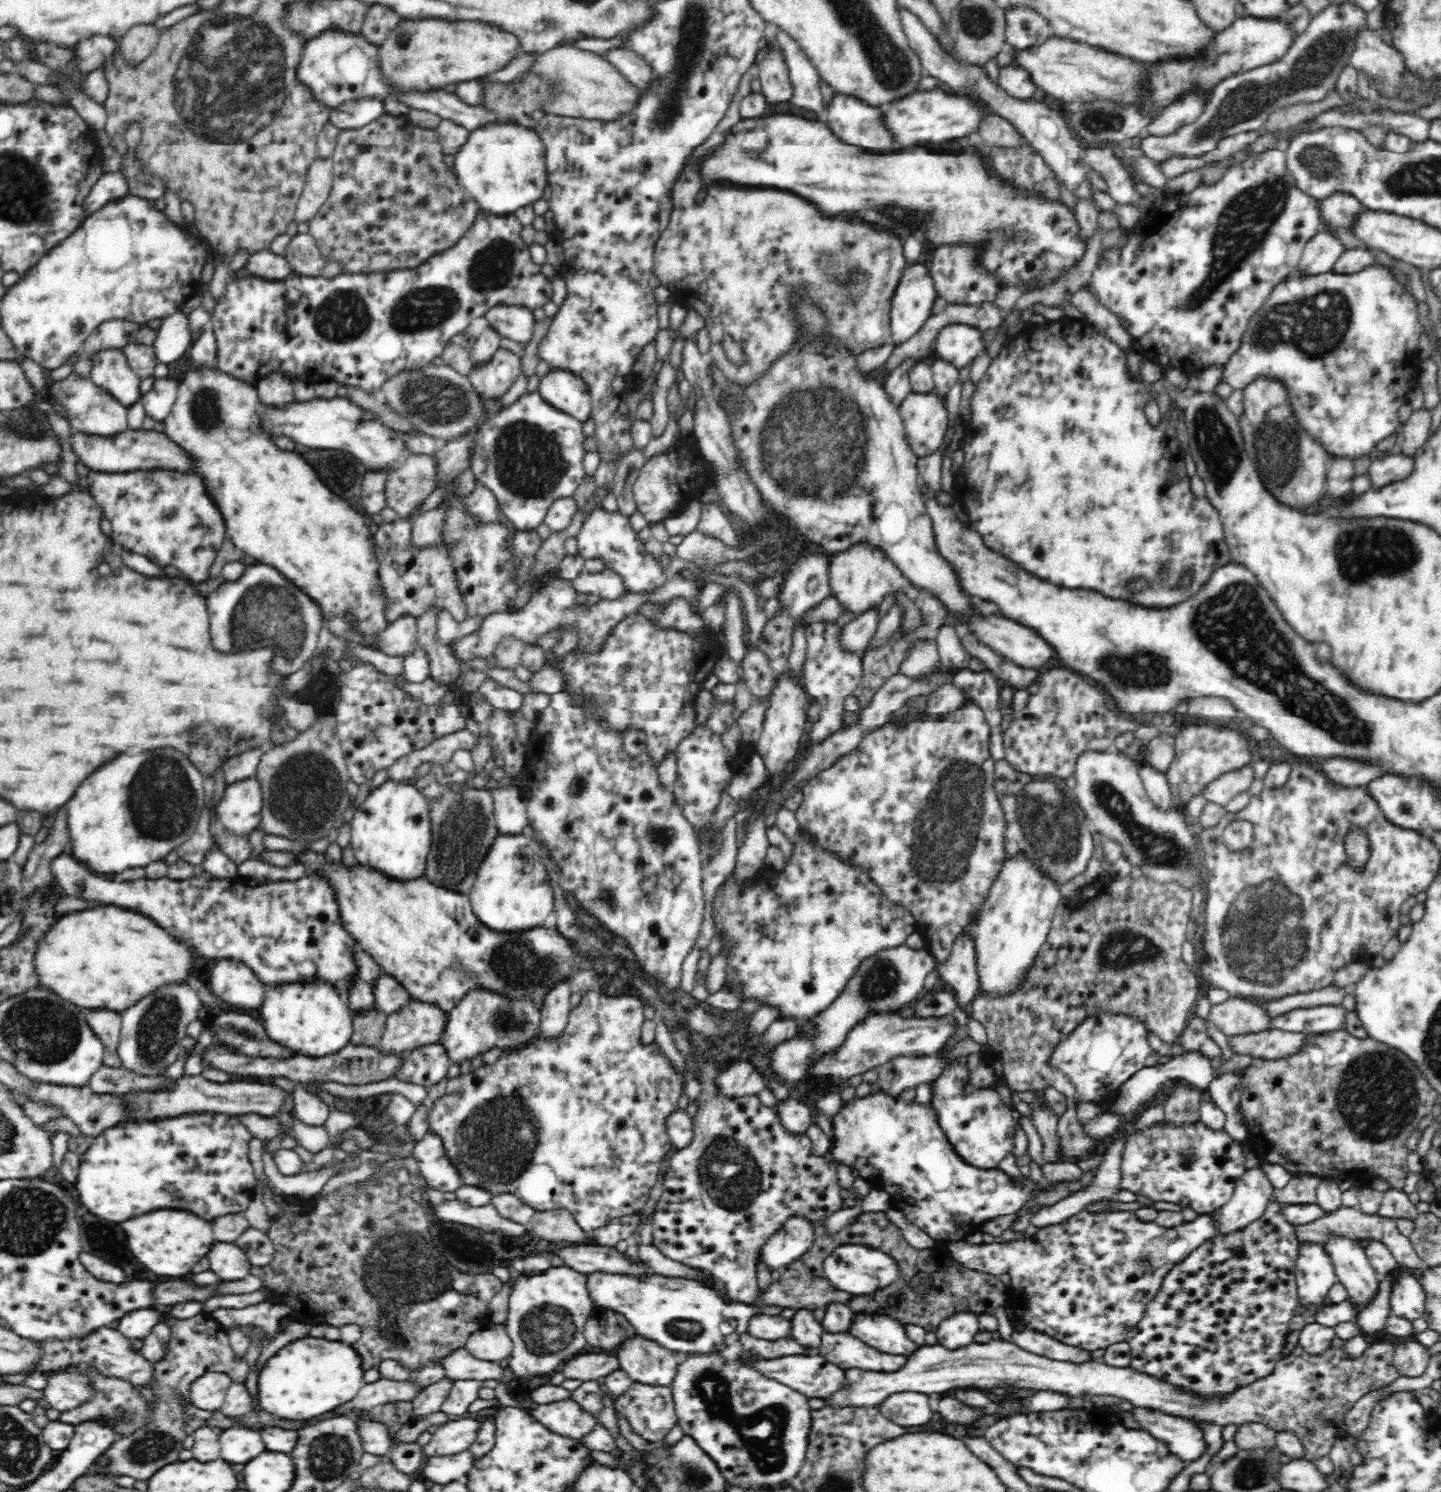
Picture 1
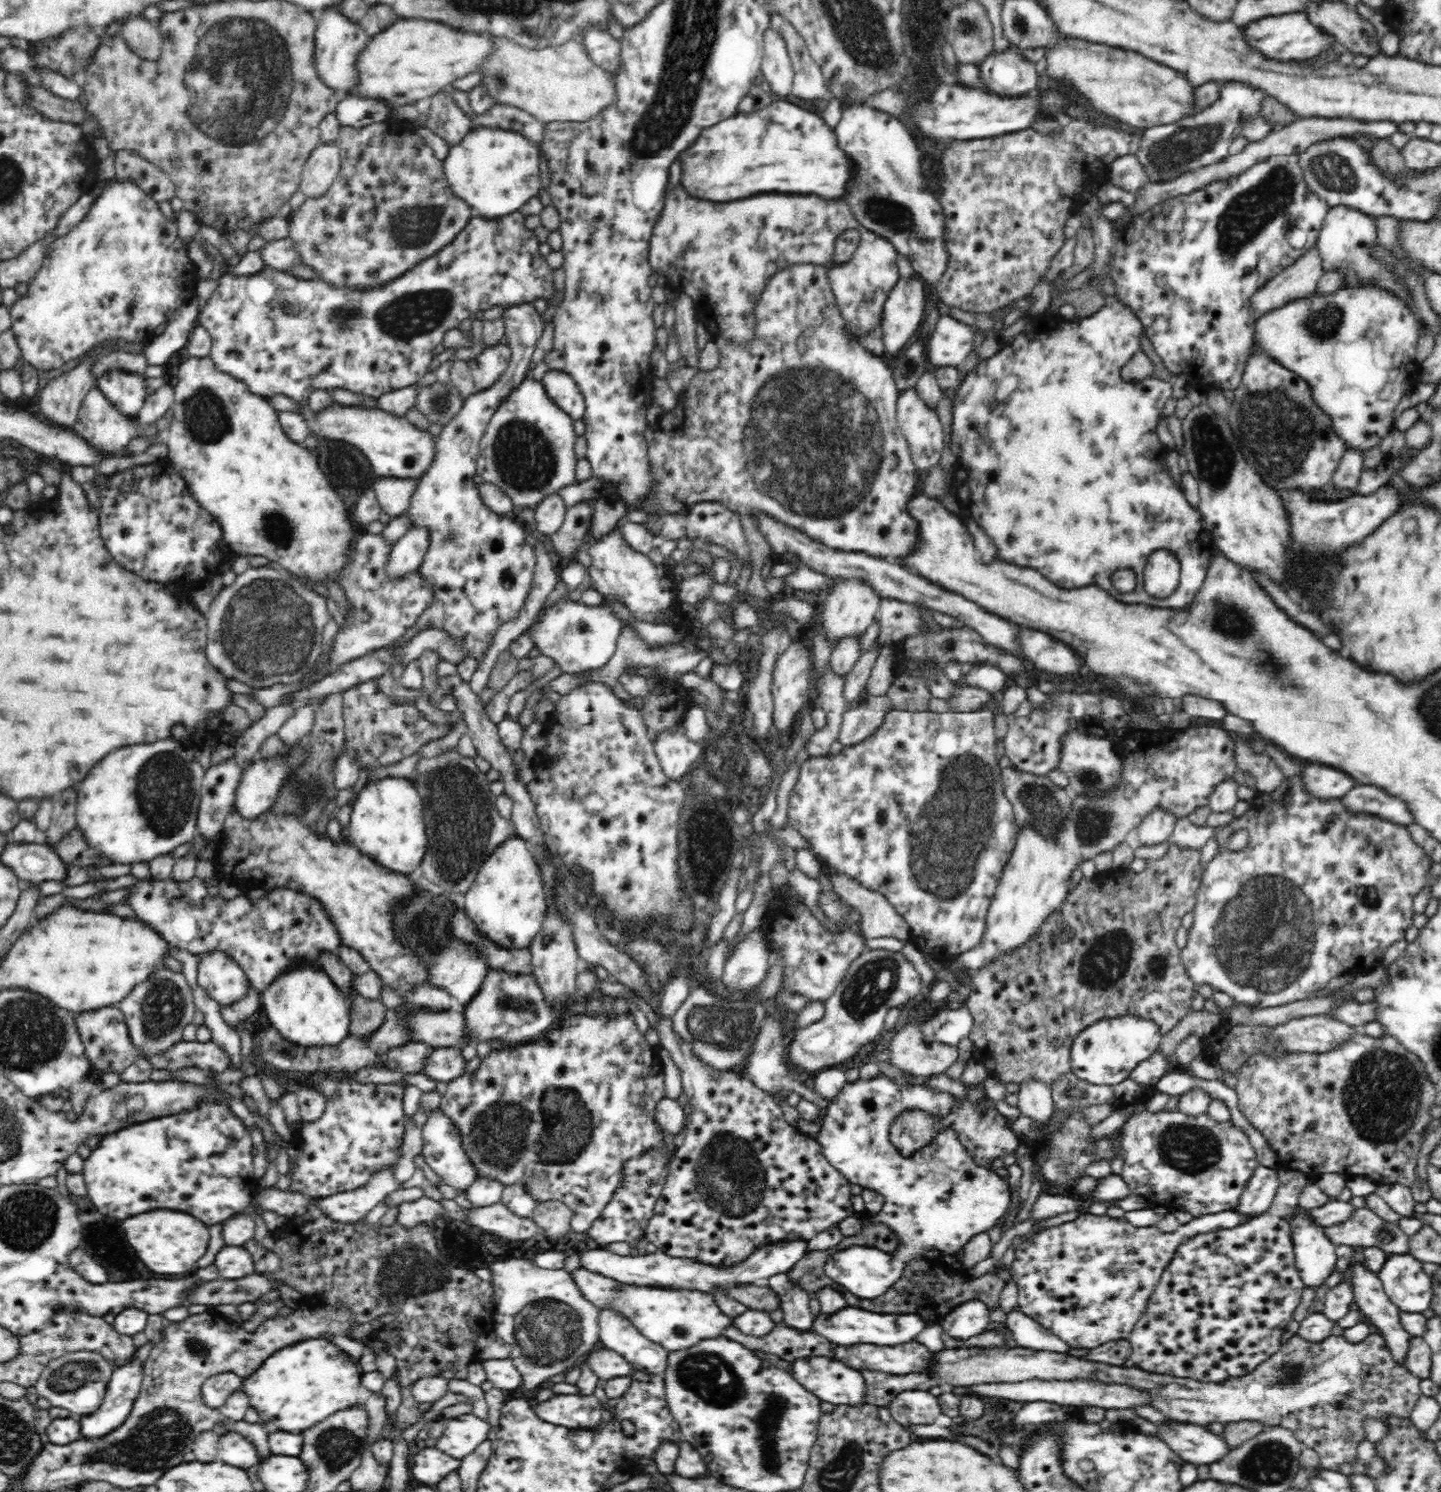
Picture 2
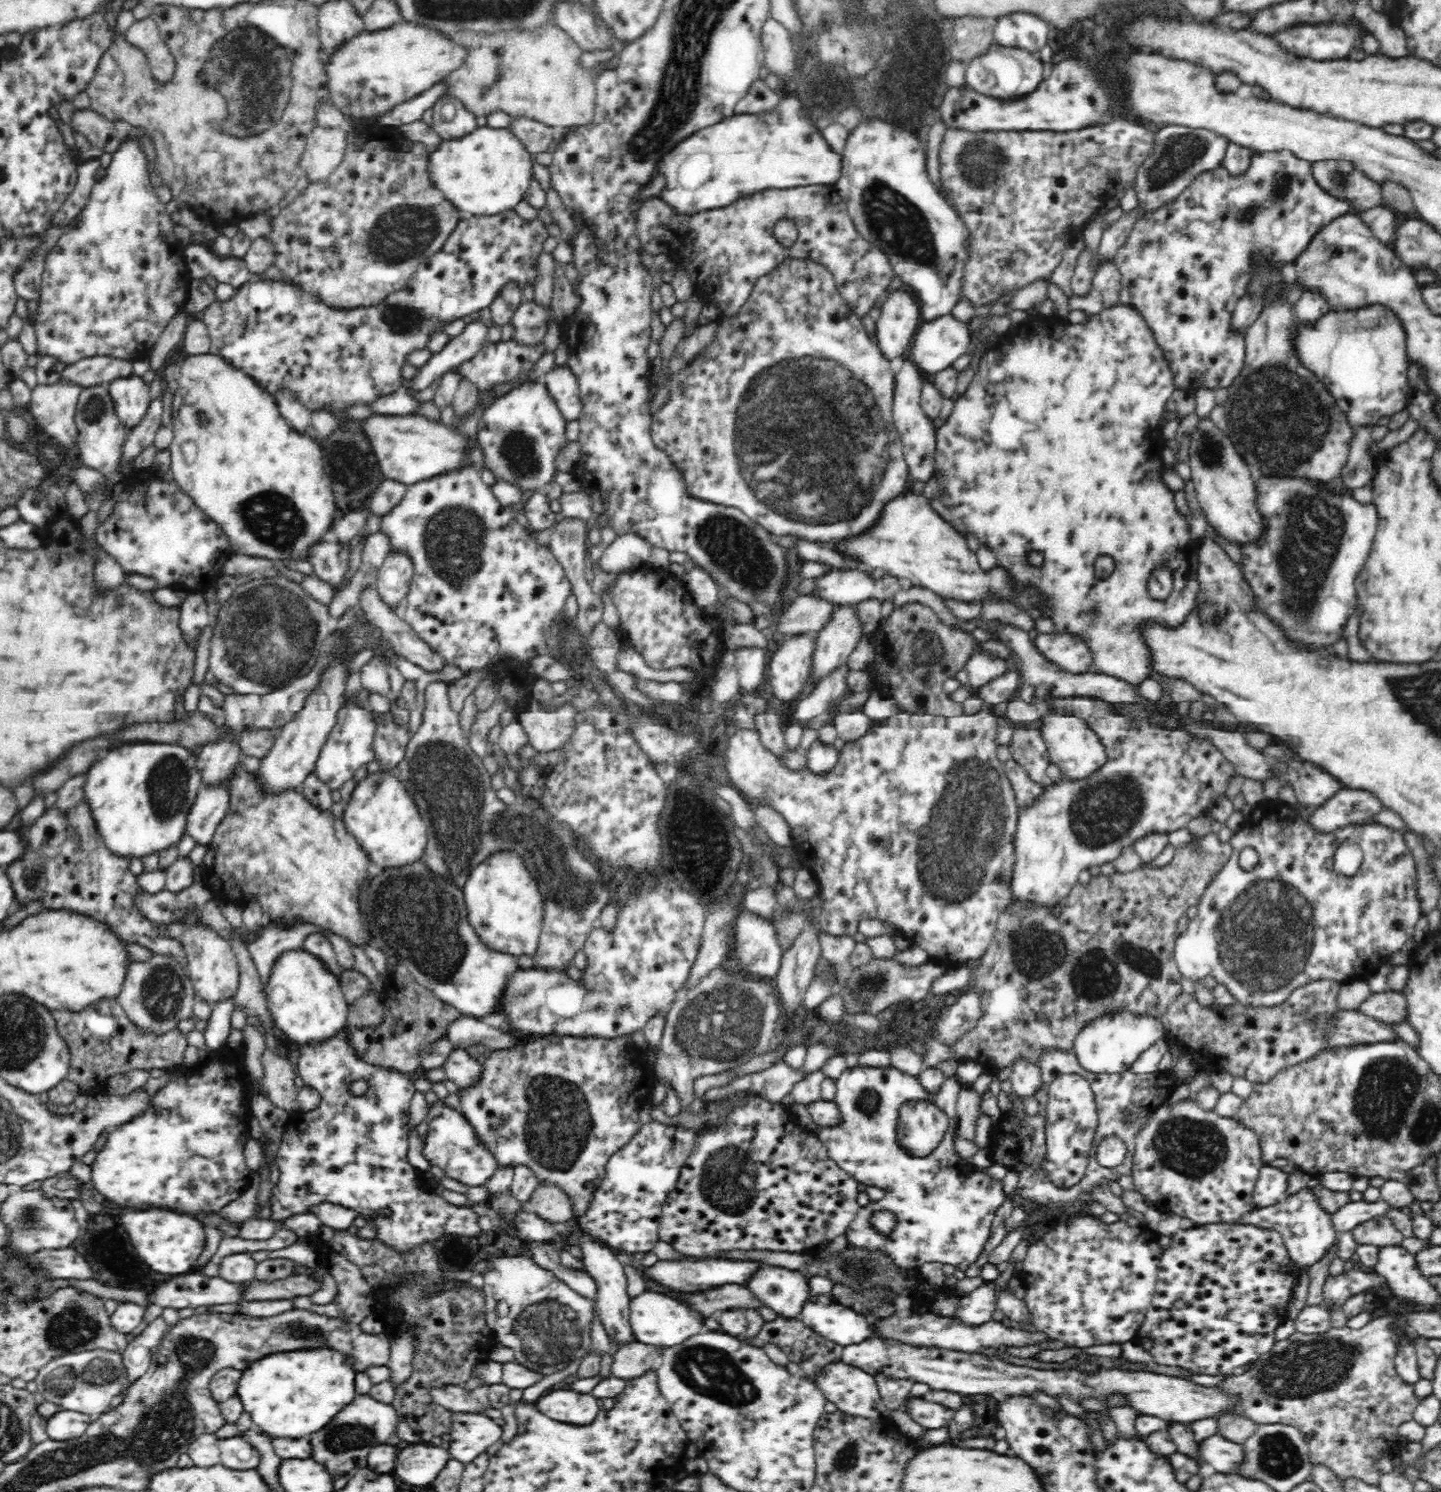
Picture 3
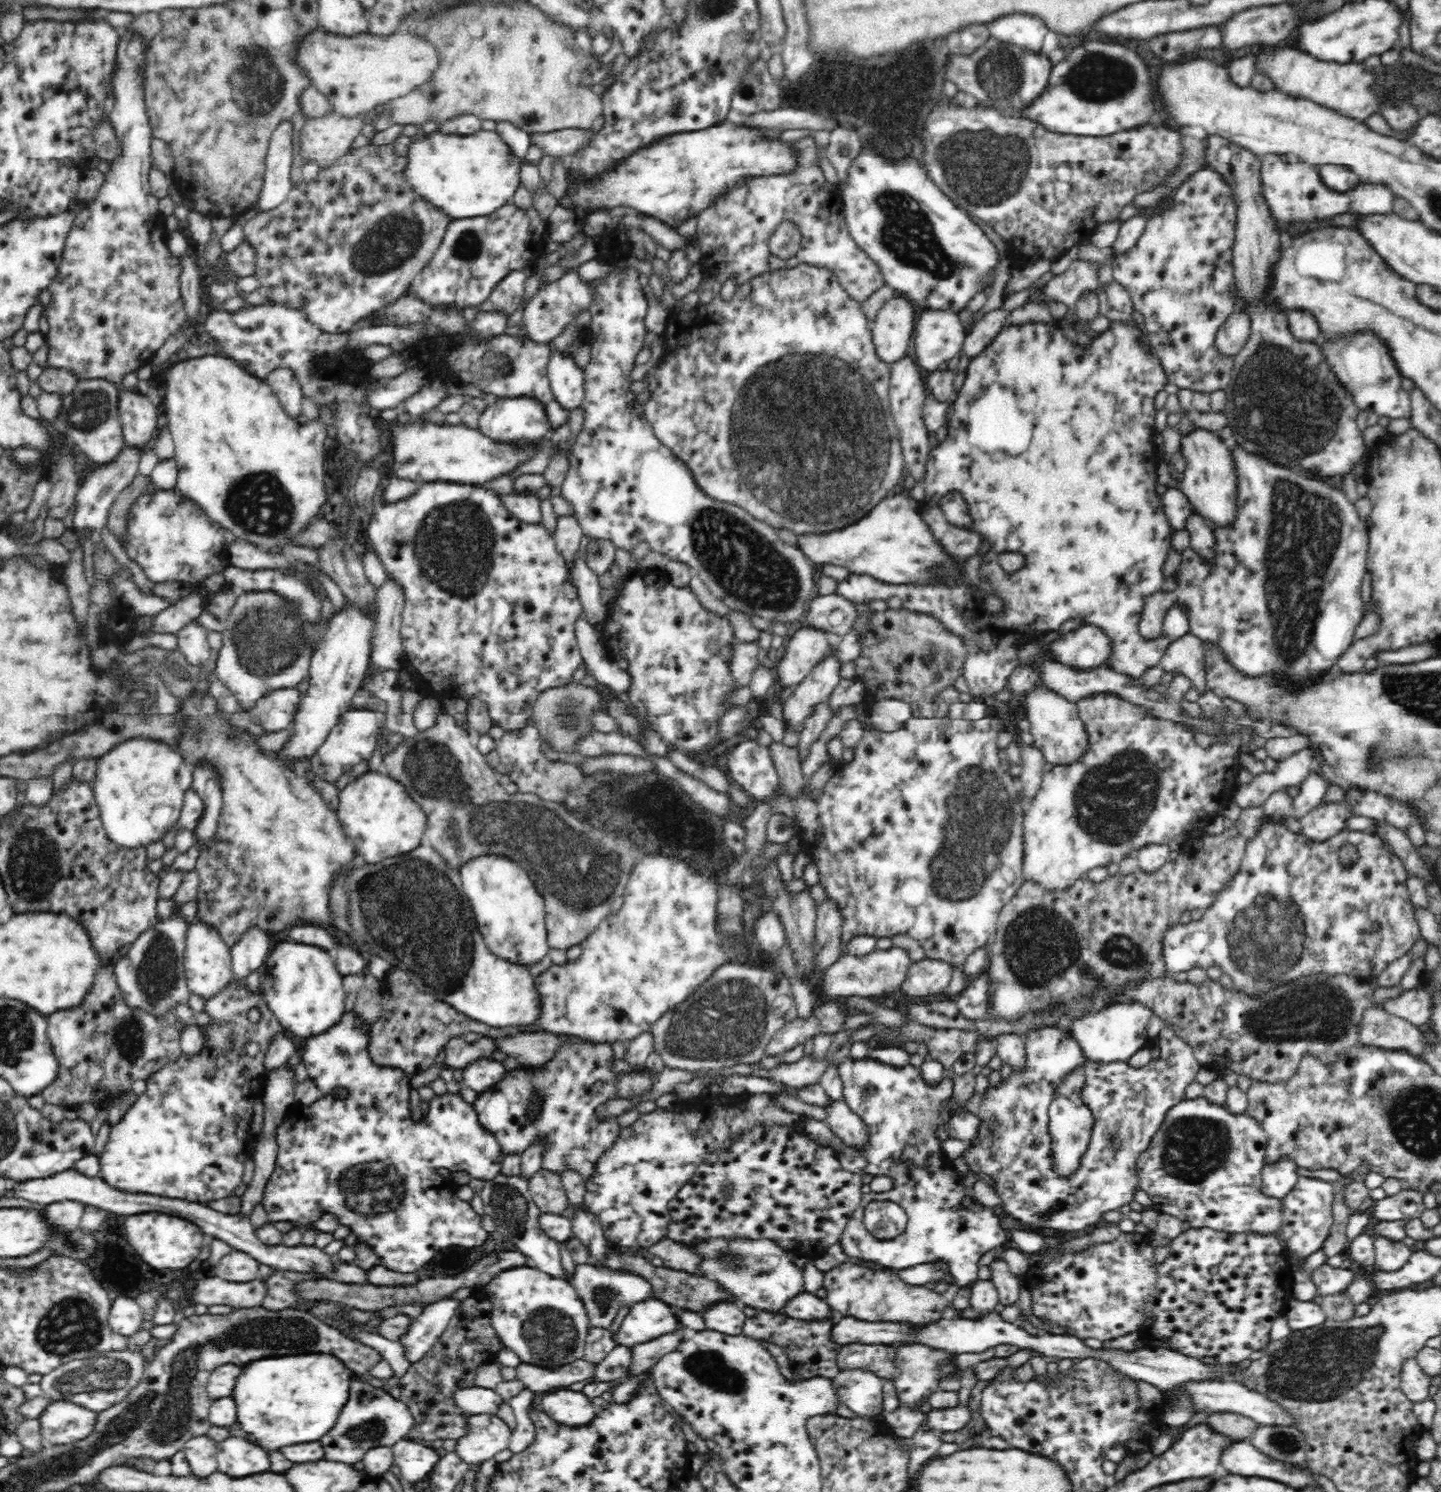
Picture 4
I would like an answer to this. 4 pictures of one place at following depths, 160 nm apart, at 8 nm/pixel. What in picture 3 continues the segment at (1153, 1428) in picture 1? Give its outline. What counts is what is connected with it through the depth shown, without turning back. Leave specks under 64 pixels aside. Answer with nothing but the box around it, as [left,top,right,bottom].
[1199,1432,1247,1474]

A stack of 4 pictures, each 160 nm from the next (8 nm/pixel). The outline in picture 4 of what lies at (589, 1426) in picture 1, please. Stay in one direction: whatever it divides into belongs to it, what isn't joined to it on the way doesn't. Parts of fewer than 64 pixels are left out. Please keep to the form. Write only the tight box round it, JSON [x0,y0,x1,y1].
[536,1390,599,1427]

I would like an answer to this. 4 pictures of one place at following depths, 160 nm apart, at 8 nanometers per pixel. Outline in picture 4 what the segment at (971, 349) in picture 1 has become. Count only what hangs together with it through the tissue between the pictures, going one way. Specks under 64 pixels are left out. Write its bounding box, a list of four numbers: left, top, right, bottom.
[909,309,966,372]

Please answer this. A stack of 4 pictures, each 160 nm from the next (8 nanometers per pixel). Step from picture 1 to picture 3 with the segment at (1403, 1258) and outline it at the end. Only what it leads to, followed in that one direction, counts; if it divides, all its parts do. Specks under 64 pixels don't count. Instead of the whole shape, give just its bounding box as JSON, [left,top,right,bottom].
[1351,1216,1404,1247]

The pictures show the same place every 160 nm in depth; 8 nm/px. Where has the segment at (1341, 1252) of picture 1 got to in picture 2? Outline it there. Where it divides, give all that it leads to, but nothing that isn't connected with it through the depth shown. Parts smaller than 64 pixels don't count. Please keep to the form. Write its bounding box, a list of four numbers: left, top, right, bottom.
[1349,1255,1414,1368]

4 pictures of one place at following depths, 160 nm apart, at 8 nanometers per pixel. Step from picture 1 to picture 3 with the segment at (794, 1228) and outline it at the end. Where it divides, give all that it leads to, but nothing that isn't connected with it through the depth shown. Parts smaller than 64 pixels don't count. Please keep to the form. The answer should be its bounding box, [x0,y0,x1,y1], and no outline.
[646,1258,762,1292]

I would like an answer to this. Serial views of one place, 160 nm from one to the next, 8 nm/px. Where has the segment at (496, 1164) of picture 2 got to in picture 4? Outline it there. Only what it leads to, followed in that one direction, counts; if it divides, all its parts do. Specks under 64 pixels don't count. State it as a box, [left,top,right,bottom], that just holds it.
[472,1043,620,1180]

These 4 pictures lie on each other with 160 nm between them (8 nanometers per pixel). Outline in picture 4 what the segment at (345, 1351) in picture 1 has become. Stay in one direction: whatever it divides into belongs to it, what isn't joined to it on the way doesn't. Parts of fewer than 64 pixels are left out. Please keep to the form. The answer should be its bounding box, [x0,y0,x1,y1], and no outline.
[231,1354,350,1452]

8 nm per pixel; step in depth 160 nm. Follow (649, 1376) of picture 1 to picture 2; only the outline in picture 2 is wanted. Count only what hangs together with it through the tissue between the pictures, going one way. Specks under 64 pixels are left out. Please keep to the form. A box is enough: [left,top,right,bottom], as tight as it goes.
[598,1307,668,1374]

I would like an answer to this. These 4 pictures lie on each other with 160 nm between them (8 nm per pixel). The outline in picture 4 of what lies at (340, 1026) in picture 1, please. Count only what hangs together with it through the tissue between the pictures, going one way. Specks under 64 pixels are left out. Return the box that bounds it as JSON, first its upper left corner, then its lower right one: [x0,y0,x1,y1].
[260,941,346,1038]

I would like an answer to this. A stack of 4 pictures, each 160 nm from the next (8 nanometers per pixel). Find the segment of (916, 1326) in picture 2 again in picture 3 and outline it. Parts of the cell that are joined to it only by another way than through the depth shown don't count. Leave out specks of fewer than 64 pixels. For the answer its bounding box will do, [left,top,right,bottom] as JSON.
[798,1299,870,1346]

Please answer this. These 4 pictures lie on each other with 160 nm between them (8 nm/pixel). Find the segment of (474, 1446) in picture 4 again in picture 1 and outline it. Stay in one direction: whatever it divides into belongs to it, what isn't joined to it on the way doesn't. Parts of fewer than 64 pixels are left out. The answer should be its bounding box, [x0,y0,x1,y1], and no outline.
[423,1415,482,1456]

